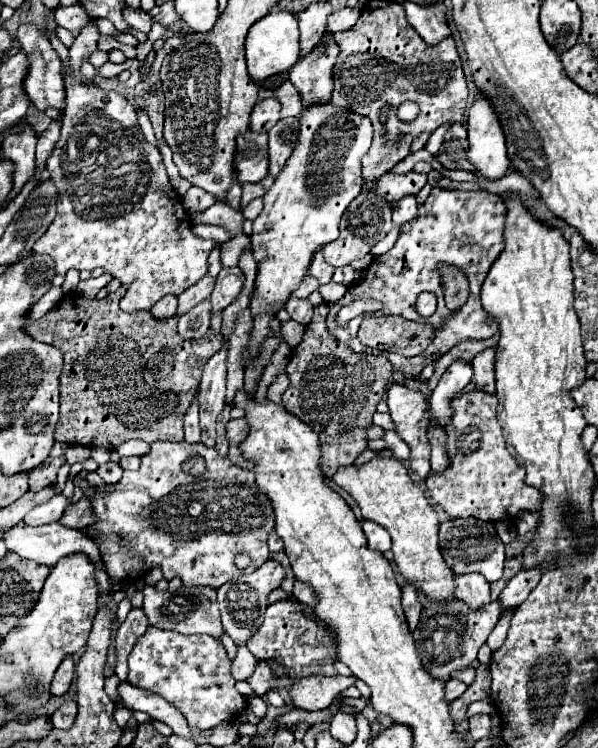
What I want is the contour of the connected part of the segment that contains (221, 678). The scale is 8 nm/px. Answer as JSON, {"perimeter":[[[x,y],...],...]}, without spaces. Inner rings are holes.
{"perimeter":[[[148,626],[128,656],[128,682],[136,688],[164,696],[186,716],[188,724],[200,730],[214,728],[224,720],[238,718],[246,708],[246,698],[238,694],[230,674],[230,658],[212,636],[184,636],[172,630]]]}

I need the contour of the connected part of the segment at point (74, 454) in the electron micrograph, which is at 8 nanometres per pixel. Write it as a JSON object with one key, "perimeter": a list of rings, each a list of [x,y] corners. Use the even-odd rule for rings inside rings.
{"perimeter":[[[68,446],[66,450],[66,462],[68,464],[76,464],[76,462],[84,462],[90,458],[90,448],[88,446]]]}

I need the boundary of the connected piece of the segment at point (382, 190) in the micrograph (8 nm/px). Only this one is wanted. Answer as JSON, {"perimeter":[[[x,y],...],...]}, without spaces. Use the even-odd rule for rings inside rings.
{"perimeter":[[[388,172],[376,180],[374,192],[390,204],[392,210],[398,208],[398,200],[404,196],[416,196],[426,184],[426,174],[408,172],[408,174],[394,174]]]}

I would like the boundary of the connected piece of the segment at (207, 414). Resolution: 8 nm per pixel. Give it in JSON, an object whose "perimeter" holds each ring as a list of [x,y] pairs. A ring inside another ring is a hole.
{"perimeter":[[[224,346],[208,360],[200,382],[198,402],[200,402],[200,426],[204,446],[216,444],[216,420],[218,414],[224,410],[224,396],[226,396],[226,354],[228,348]]]}

